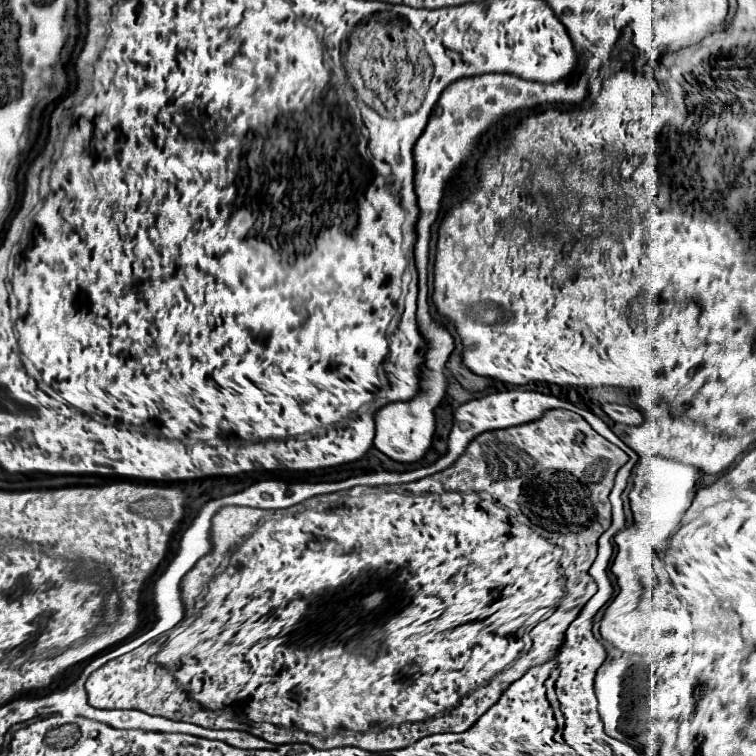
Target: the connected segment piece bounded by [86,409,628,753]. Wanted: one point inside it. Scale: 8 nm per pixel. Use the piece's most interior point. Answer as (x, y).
(326, 664)

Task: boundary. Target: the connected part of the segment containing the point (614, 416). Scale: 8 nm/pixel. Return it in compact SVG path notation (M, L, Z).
M604 403L602 411L616 423L624 425L640 425L644 421L642 413L630 405L618 405L618 403Z

